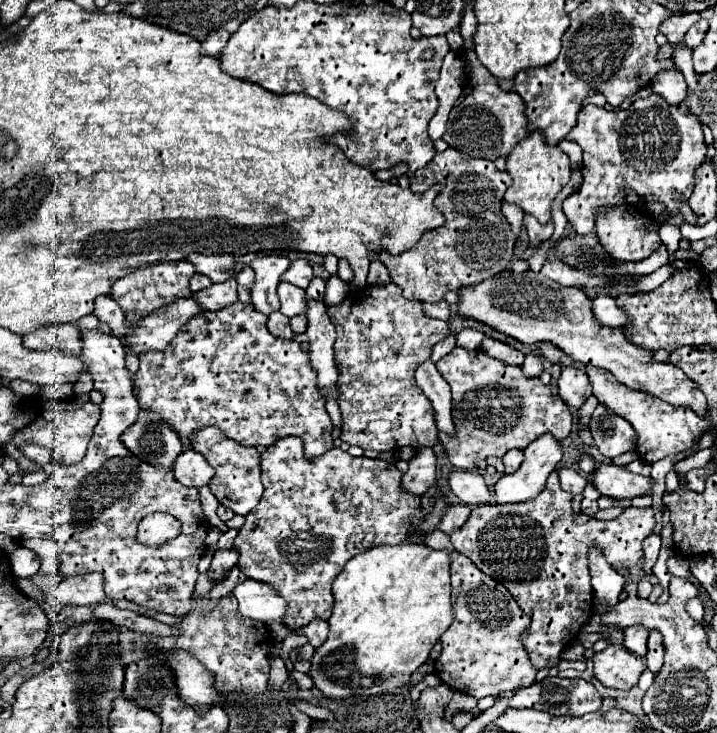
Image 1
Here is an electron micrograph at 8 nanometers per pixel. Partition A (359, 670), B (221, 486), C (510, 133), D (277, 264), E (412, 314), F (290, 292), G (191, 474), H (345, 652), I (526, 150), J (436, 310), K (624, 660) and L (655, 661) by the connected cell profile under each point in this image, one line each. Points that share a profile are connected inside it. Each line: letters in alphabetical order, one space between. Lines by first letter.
A H
B
C
D
E
F
G
I
J
K
L

